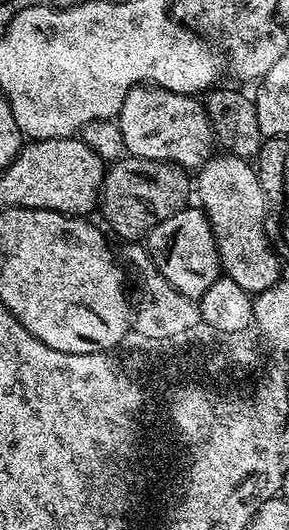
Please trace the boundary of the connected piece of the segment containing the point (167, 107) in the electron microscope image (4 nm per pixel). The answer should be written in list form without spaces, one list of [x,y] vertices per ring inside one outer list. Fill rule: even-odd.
[[[138,86],[123,98],[123,106],[115,119],[123,130],[125,150],[130,156],[168,160],[186,170],[199,170],[214,155],[212,122],[196,95],[184,96],[166,88]]]

